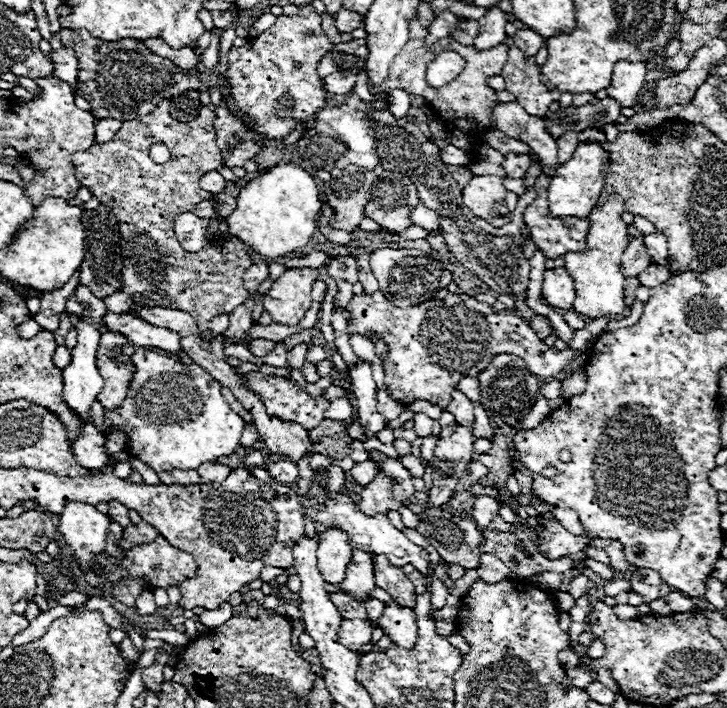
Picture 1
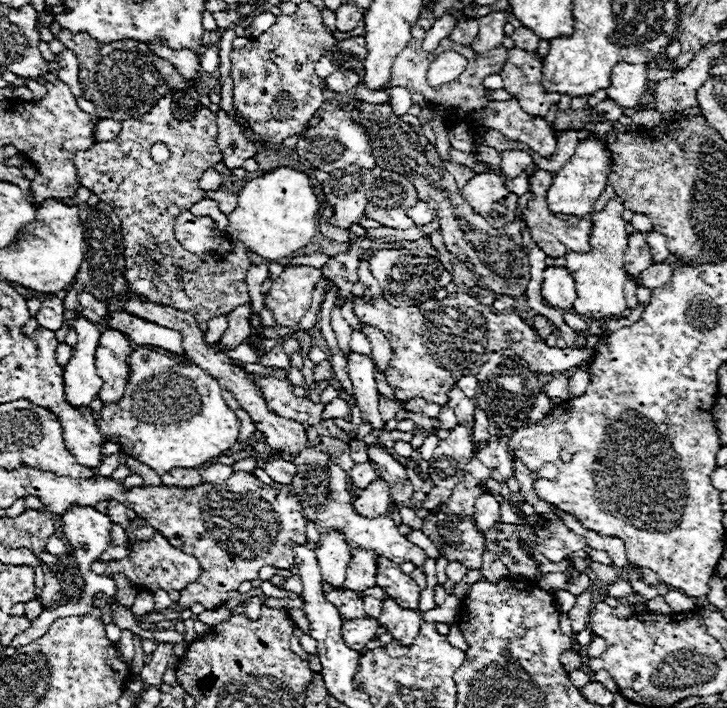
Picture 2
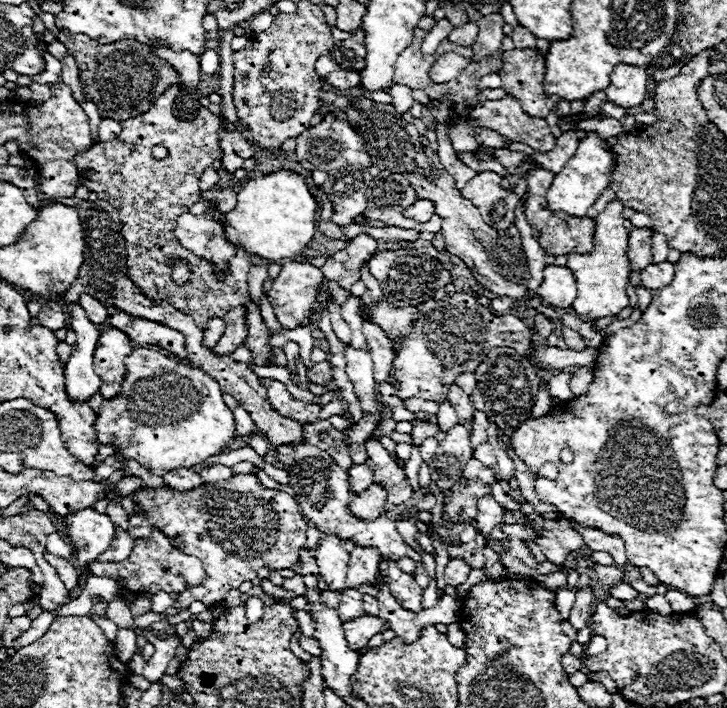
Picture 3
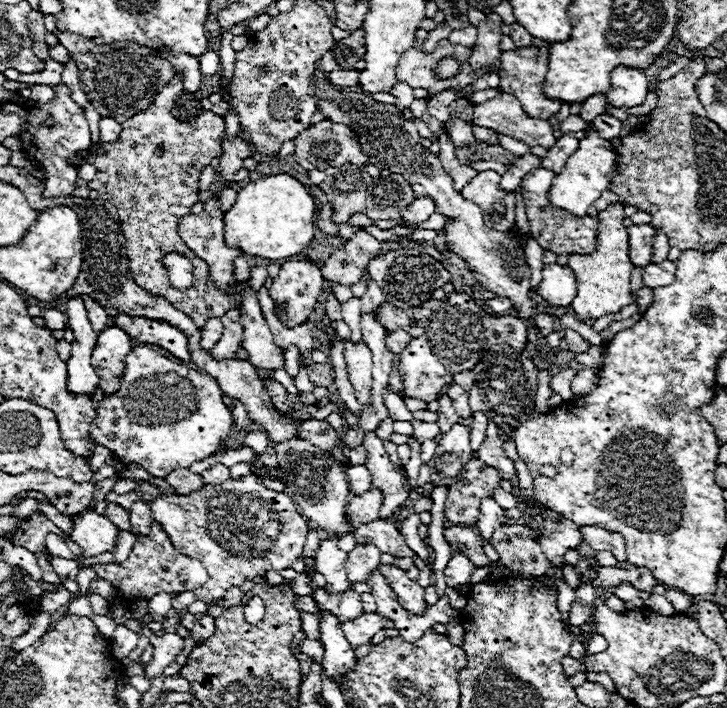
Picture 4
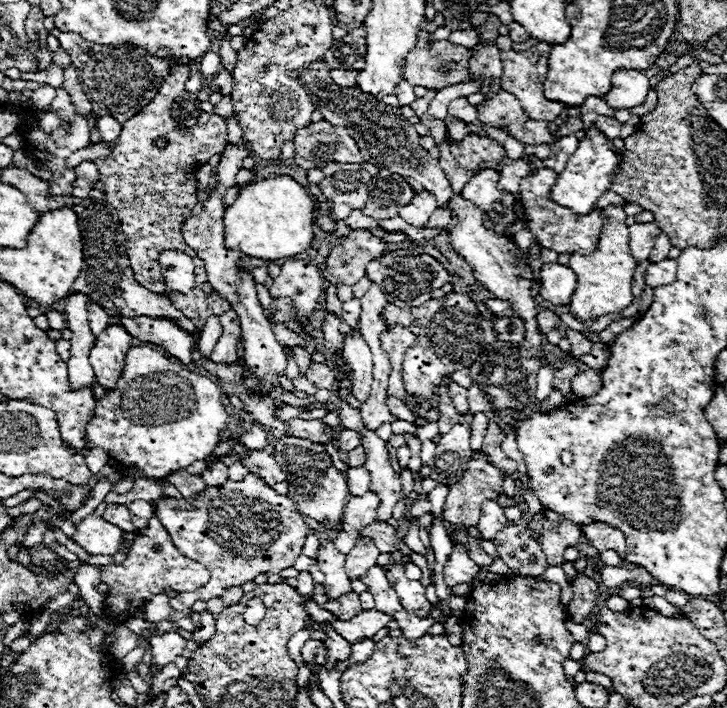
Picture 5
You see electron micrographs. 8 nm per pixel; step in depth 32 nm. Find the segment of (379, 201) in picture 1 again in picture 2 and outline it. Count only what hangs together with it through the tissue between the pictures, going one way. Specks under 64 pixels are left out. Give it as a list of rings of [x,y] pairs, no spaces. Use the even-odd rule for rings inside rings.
[[[382,172],[372,182],[364,216],[380,222],[386,228],[406,230],[416,226],[406,216],[406,210],[416,204],[418,204],[418,194],[408,178],[404,178],[402,174]]]

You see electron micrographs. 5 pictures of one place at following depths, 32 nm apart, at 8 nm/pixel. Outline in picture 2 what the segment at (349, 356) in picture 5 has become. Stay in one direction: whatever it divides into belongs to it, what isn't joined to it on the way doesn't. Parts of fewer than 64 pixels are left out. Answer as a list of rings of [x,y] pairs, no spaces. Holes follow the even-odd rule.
[[[352,352],[346,372],[352,380],[352,390],[354,390],[354,398],[358,402],[362,420],[372,424],[372,430],[382,430],[384,428],[384,420],[378,412],[378,390],[376,390],[376,382],[374,382],[374,362],[366,356],[360,356],[356,352]]]

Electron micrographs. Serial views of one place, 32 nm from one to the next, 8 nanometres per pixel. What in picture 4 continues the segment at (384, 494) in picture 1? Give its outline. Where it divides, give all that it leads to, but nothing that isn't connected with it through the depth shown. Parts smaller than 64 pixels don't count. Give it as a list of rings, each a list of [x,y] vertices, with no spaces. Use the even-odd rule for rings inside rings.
[[[370,488],[368,492],[360,494],[360,496],[352,496],[348,502],[348,516],[352,516],[352,520],[356,520],[356,524],[366,524],[368,520],[376,520],[378,512],[382,508],[384,496],[378,488]]]

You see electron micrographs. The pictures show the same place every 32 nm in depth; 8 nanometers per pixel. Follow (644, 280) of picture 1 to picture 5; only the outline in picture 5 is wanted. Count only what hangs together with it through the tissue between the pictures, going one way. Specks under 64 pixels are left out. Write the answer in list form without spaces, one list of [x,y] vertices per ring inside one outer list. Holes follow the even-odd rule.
[[[664,260],[664,262],[650,264],[648,270],[644,272],[644,282],[650,288],[666,286],[674,280],[676,280],[676,260]]]

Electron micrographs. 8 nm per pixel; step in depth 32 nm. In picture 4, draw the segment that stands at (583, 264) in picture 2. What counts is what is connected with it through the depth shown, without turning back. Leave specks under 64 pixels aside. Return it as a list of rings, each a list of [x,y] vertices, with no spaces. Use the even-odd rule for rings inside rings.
[[[610,204],[604,212],[598,214],[598,234],[596,234],[596,250],[592,254],[570,254],[568,268],[576,274],[578,292],[574,302],[570,304],[572,310],[580,320],[596,320],[600,316],[616,314],[628,304],[632,304],[630,296],[630,274],[632,262],[628,258],[628,228],[624,226],[624,212],[622,204]]]

